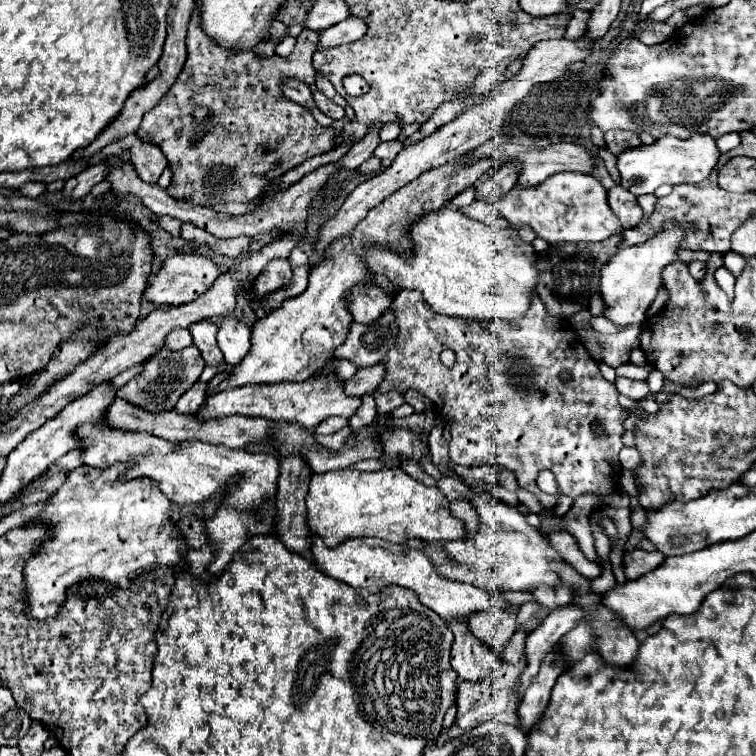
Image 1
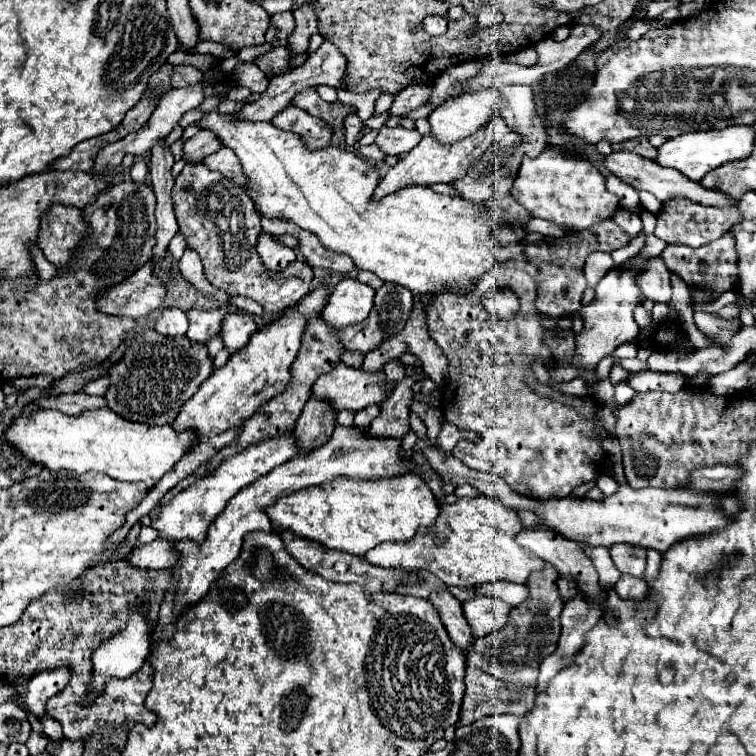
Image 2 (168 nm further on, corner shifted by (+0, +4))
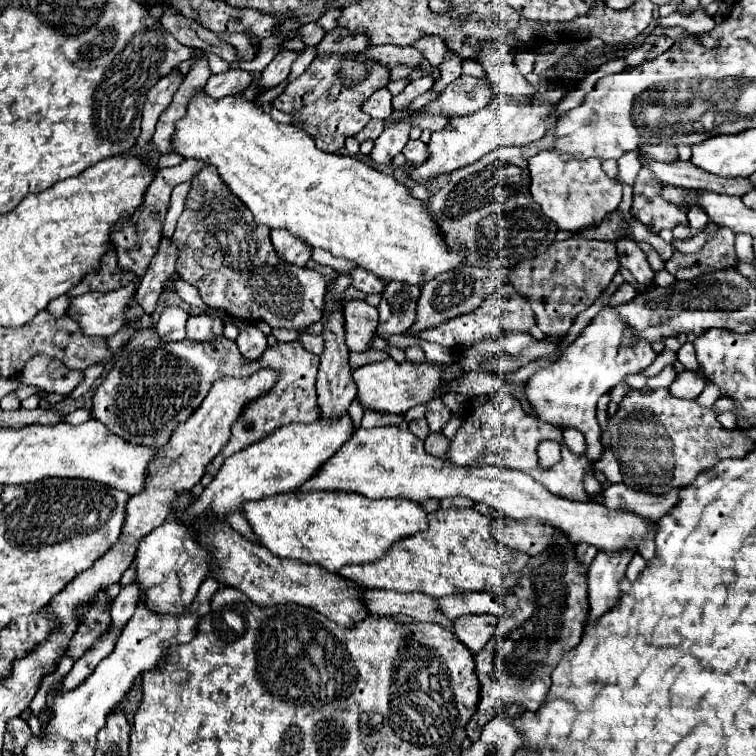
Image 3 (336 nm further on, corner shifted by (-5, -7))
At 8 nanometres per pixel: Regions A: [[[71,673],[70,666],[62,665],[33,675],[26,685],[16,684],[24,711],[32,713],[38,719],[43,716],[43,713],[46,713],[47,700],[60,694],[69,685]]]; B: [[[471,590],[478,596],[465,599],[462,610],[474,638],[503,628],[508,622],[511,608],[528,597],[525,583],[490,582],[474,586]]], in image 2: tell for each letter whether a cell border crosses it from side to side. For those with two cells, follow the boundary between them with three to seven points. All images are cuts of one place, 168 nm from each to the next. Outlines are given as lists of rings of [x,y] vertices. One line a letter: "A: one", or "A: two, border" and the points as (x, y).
A: one
B: two, border (478, 595), (496, 597), (512, 606)

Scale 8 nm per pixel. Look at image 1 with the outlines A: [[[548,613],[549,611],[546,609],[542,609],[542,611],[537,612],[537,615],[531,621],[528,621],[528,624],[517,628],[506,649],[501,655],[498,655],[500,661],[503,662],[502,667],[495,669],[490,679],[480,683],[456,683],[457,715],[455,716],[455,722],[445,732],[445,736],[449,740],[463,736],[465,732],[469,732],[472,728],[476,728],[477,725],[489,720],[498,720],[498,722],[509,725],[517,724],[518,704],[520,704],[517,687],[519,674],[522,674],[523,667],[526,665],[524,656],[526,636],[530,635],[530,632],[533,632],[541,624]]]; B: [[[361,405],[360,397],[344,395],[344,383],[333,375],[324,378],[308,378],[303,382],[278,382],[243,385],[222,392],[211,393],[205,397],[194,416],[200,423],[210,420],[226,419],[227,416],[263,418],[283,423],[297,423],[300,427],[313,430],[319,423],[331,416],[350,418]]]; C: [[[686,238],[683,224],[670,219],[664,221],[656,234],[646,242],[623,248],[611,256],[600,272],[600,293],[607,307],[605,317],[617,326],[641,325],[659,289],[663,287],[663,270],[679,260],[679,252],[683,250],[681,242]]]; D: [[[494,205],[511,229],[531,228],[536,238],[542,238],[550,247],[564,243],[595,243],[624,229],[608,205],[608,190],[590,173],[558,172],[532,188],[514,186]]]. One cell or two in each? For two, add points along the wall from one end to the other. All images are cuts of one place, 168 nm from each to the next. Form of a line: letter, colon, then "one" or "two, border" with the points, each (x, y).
A: one
B: one
C: one
D: one

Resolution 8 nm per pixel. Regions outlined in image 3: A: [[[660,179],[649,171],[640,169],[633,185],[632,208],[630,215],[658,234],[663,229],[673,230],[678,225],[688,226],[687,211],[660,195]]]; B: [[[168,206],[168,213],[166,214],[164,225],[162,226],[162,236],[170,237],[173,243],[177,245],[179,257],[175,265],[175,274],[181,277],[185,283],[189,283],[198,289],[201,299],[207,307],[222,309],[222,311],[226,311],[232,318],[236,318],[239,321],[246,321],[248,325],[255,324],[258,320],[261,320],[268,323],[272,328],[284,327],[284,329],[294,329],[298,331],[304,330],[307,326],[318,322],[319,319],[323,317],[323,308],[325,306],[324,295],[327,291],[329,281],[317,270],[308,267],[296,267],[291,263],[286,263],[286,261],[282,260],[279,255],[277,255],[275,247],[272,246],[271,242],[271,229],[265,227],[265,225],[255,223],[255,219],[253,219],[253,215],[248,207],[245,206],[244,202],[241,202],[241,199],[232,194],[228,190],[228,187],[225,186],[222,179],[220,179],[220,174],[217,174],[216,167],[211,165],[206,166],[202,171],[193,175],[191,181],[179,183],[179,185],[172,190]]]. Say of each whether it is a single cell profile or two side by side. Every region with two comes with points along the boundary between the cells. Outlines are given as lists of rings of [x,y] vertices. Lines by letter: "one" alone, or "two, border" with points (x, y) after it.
A: one
B: two, border (191, 181), (183, 211), (175, 223), (172, 238)

